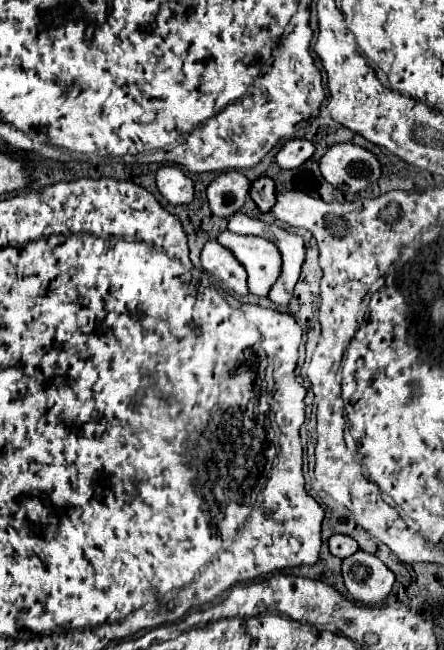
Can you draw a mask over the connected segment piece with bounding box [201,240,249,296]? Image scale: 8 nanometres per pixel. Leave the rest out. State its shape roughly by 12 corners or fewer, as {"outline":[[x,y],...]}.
{"outline":[[211,240],[201,264],[235,294],[245,296],[247,272],[231,250]]}

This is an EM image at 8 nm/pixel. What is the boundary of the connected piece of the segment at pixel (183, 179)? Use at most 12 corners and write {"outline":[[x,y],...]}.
{"outline":[[177,166],[157,170],[171,204],[193,200],[193,180]]}

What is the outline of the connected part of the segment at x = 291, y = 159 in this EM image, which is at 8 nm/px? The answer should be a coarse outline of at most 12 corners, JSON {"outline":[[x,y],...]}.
{"outline":[[289,140],[277,152],[281,168],[299,168],[315,152],[309,140]]}

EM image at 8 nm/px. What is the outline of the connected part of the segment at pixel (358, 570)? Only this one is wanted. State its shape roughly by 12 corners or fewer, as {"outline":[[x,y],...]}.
{"outline":[[363,550],[343,560],[351,598],[381,602],[395,582],[377,556]]}

